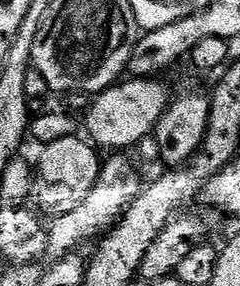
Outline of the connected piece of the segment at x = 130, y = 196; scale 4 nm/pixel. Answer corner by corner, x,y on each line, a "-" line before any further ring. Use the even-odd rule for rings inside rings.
110,155
101,162
99,178
88,194
88,199
80,203
74,211
60,214
53,218
54,222
48,225
47,247
45,256
51,262
63,261
75,252
77,245
85,241
101,238
129,209
130,204
138,198
144,188
144,180
134,170
134,165
126,155
-
107,157
110,157
107,159

